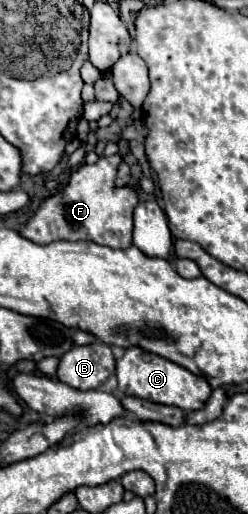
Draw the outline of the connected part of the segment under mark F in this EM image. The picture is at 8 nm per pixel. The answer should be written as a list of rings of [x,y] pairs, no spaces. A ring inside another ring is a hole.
[[[117,153],[111,157],[101,157],[95,165],[77,167],[65,185],[65,189],[41,203],[33,219],[23,227],[23,237],[47,245],[57,239],[65,241],[93,241],[113,249],[127,249],[131,245],[133,231],[133,209],[137,207],[135,187],[115,187],[118,166],[123,161]]]

